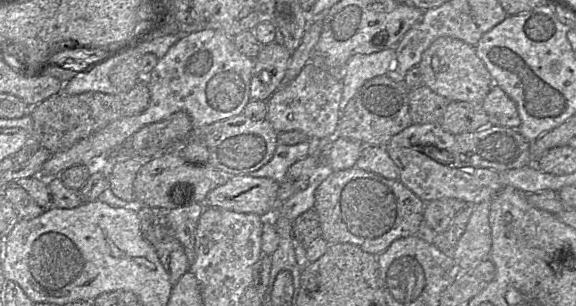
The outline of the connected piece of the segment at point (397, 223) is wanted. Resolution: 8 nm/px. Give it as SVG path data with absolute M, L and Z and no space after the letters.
M357 167L330 171L315 191L321 237L330 244L350 243L379 256L401 238L417 234L424 222L425 202L399 179L389 180Z

